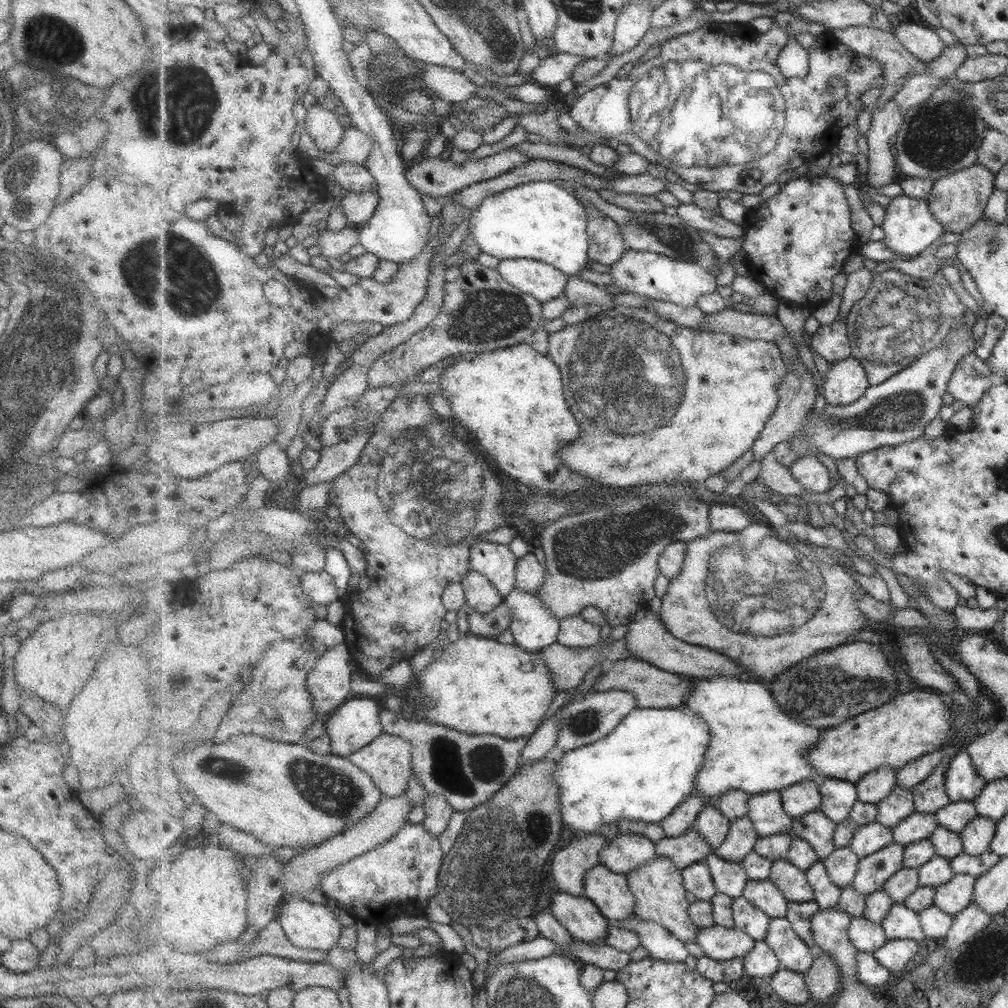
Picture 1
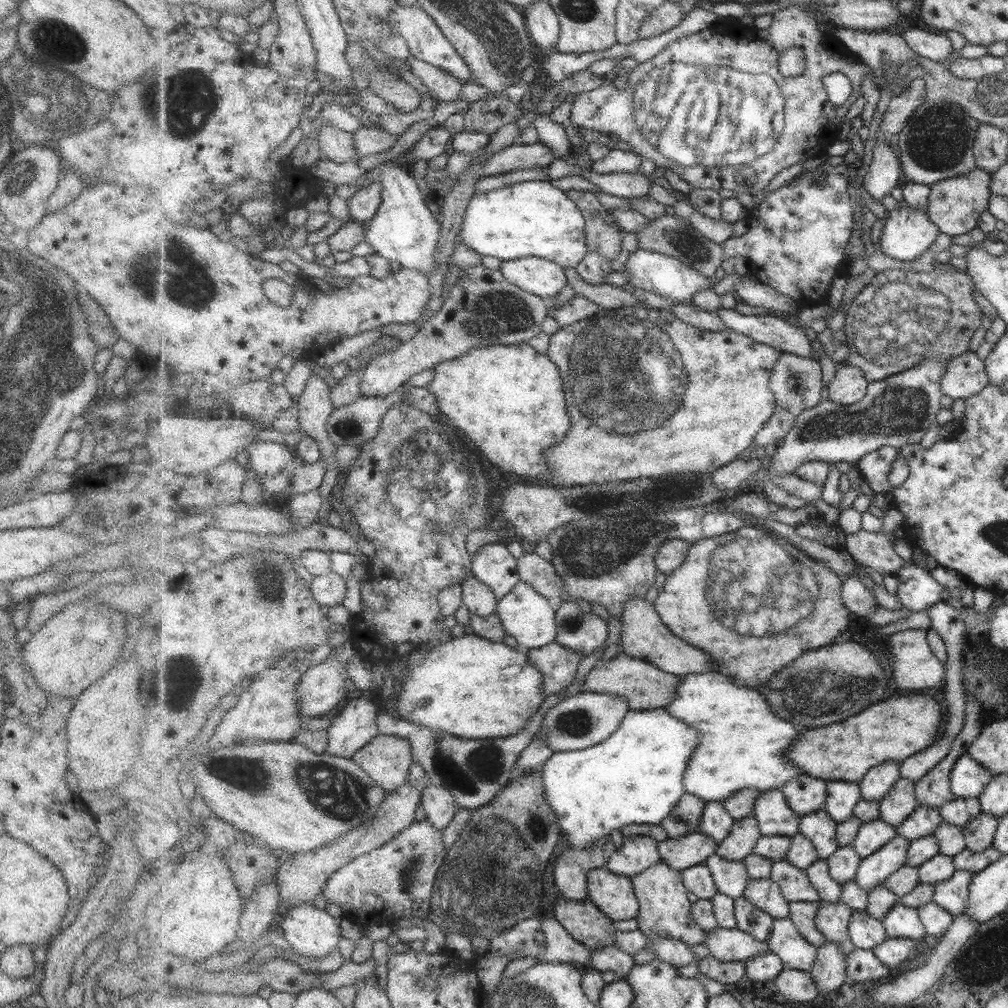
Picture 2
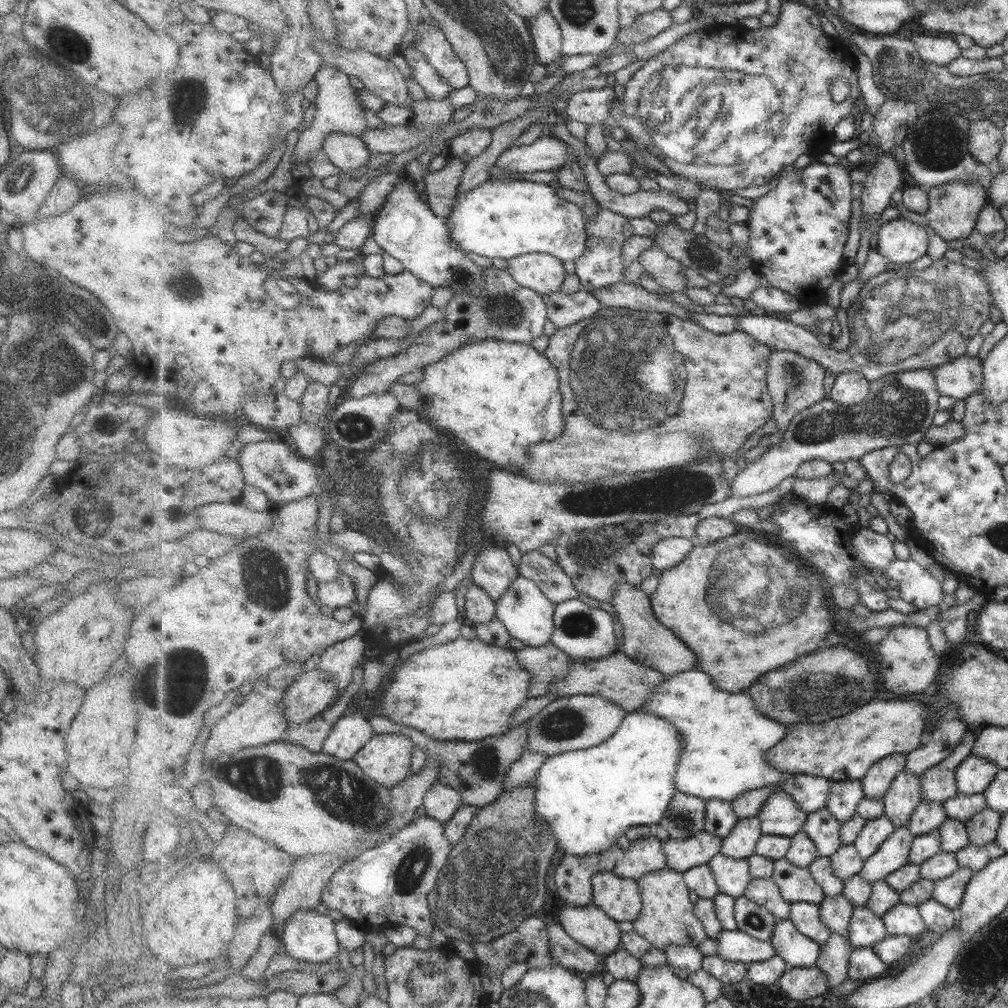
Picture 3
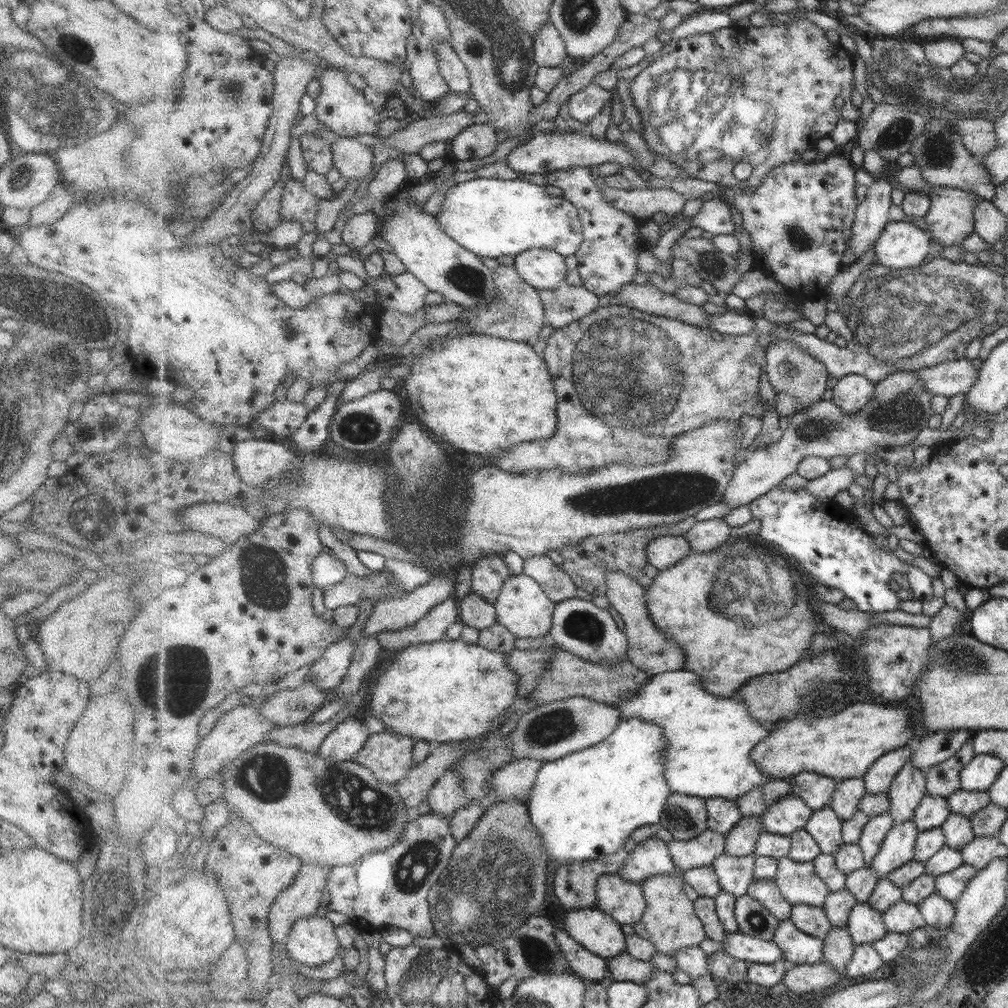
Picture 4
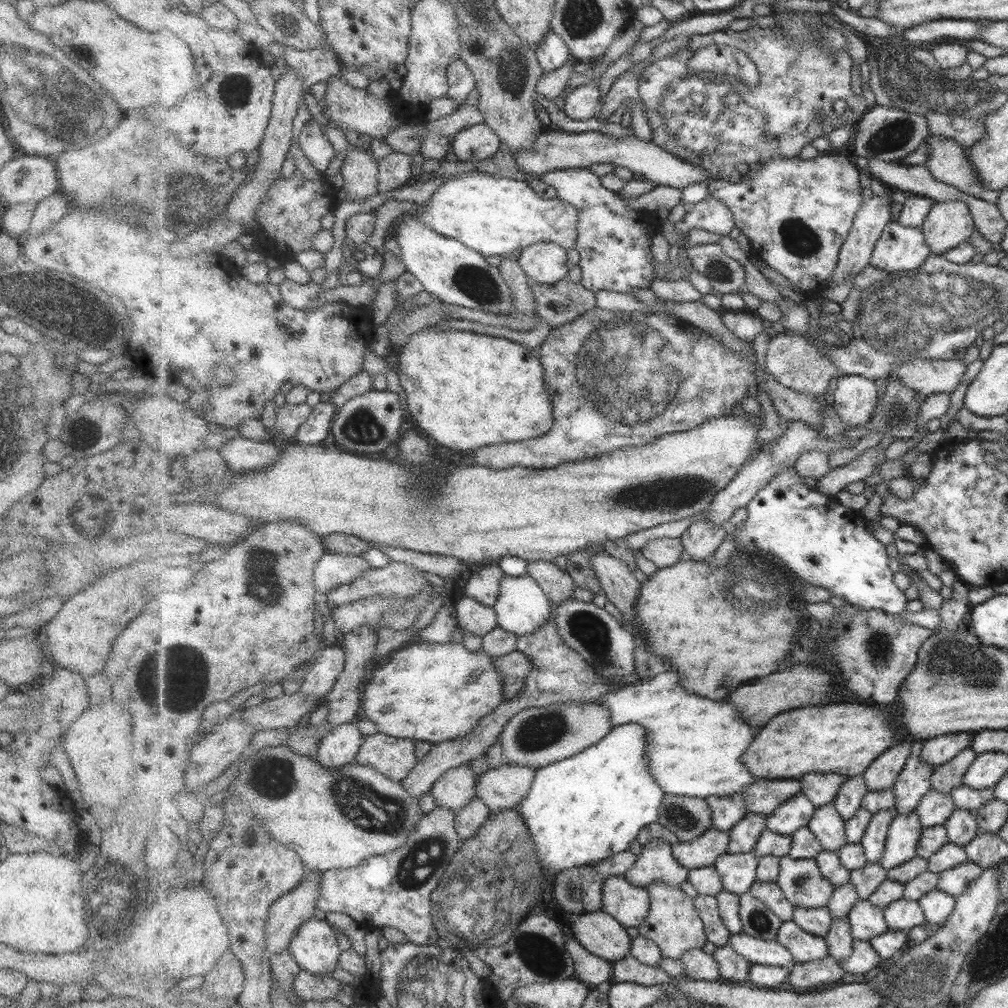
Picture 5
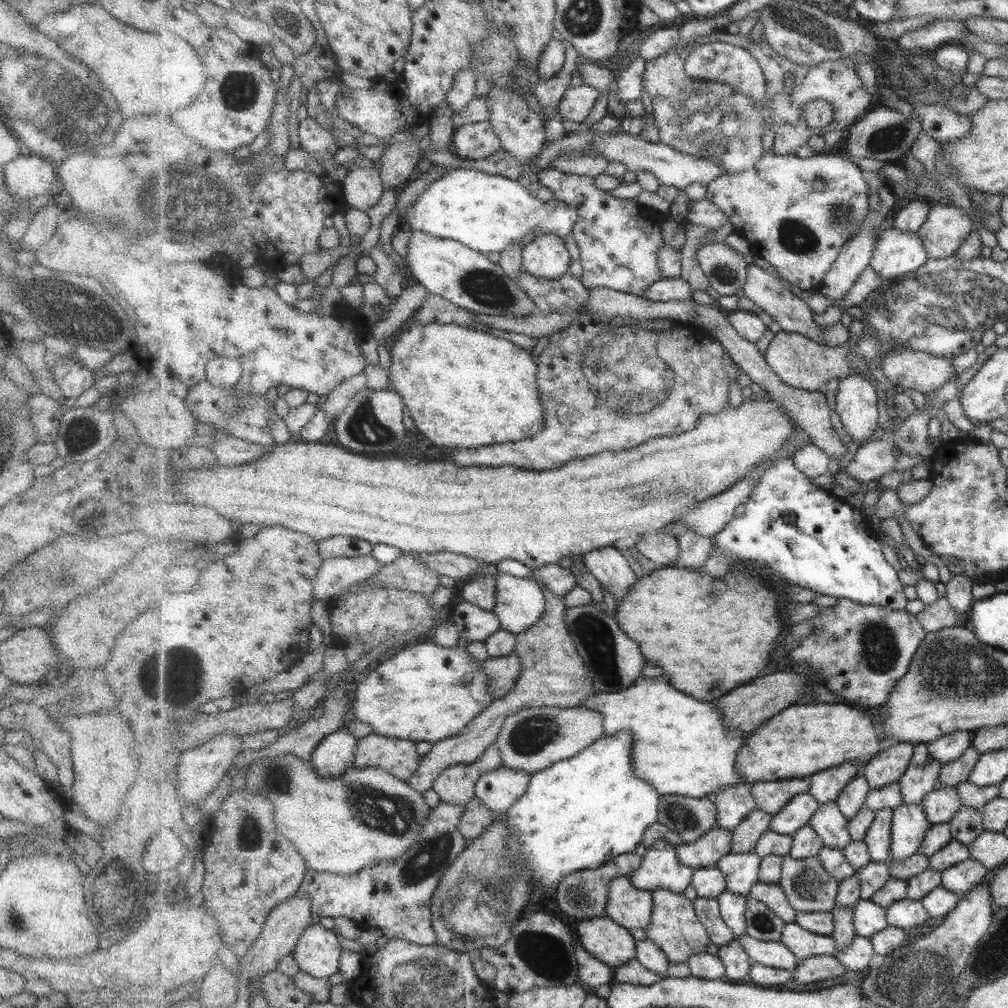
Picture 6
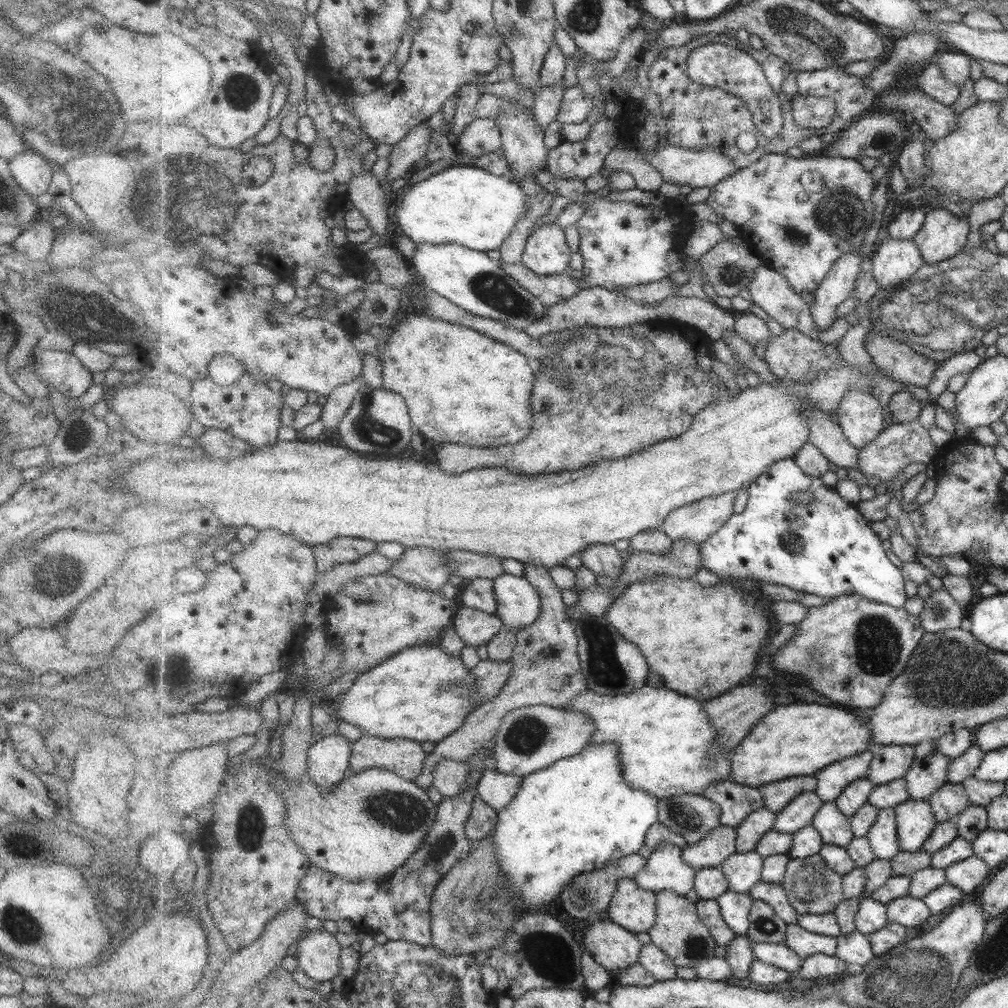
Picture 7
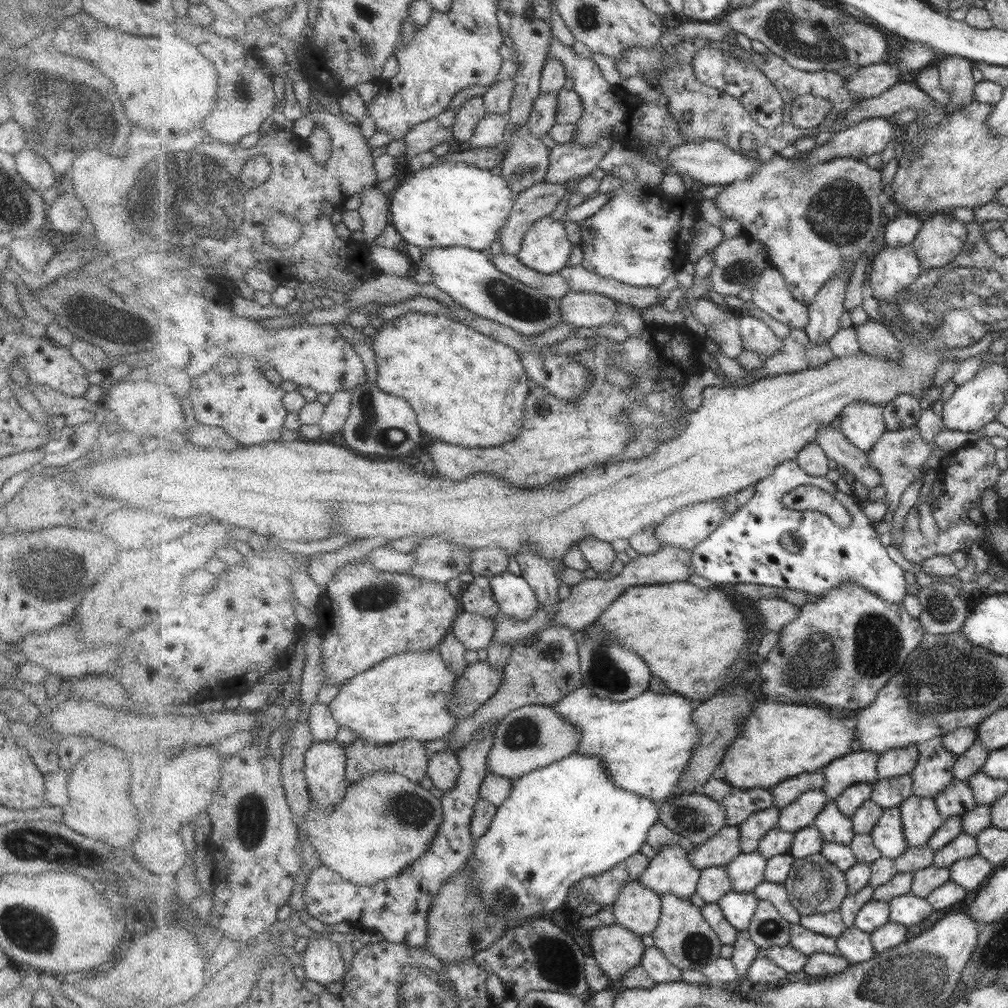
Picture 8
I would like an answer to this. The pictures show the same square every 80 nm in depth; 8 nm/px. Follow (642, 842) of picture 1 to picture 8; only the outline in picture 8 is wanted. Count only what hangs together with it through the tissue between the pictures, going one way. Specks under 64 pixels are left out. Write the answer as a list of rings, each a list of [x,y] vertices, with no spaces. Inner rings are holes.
[[[677,845],[666,846],[651,859],[639,878],[640,883],[661,895],[671,893],[689,899],[697,893],[701,870],[693,866],[688,853]]]

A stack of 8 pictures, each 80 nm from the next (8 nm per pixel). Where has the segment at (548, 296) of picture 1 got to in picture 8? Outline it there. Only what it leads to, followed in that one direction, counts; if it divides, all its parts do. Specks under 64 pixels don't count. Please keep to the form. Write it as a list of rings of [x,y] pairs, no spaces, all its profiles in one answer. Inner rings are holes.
[[[550,217],[535,222],[535,225],[527,233],[524,246],[521,246],[519,260],[528,268],[543,274],[560,273],[570,265],[572,256],[572,244],[567,235],[566,224],[563,219],[558,221],[552,220]]]

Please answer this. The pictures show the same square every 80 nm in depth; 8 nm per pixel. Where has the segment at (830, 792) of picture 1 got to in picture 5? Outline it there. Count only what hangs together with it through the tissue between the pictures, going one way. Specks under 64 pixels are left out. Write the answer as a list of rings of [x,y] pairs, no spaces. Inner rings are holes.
[[[864,775],[848,778],[836,794],[834,806],[846,821],[857,815],[864,804],[865,795],[869,792],[868,784]]]

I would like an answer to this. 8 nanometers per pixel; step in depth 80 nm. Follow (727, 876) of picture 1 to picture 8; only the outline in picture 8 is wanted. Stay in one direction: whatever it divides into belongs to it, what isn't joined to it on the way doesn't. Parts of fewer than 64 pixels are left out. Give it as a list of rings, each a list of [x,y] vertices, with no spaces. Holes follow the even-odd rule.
[[[757,850],[736,856],[726,867],[735,891],[753,893],[765,880],[768,860]]]

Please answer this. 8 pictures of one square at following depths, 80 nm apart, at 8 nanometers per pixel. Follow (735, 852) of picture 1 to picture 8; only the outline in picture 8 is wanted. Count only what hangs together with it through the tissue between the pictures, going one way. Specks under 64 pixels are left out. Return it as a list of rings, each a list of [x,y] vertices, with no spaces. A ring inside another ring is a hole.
[[[767,808],[749,817],[740,825],[741,850],[745,854],[755,852],[768,832],[778,826],[781,812],[779,809]]]

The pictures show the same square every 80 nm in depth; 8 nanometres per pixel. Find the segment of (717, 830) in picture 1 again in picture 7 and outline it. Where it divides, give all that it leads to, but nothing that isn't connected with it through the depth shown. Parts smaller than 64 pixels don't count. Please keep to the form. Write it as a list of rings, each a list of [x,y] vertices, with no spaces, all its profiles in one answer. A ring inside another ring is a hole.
[[[733,778],[712,784],[702,795],[708,797],[711,801],[717,802],[721,806],[723,814],[721,814],[720,824],[733,828],[741,826],[745,822],[745,819],[751,816],[753,812],[765,807],[765,796],[760,789],[739,784]]]

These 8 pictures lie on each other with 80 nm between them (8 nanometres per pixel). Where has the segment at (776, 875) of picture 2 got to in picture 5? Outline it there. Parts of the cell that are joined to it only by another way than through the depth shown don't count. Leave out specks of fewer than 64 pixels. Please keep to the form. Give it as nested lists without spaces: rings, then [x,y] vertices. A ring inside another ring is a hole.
[[[786,856],[780,859],[780,875],[776,880],[776,883],[783,889],[785,896],[797,907],[827,907],[829,901],[832,899],[833,892],[836,891],[836,885],[824,876],[816,859],[795,860],[791,856]]]

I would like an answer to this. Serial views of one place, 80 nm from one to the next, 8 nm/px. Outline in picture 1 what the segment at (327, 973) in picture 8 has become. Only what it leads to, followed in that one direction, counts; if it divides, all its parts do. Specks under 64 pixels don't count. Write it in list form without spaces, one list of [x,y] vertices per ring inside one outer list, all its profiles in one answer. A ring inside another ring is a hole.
[[[287,897],[278,909],[278,918],[288,940],[297,948],[304,948],[308,951],[319,950],[325,953],[331,948],[339,946],[339,936],[343,932],[343,926],[337,919],[337,914],[327,904],[307,901],[299,897]]]

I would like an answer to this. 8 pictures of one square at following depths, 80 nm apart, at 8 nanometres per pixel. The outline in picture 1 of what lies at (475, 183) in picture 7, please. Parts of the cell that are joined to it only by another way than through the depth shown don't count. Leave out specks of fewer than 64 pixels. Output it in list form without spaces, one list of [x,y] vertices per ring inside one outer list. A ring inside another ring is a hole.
[[[539,181],[529,182],[487,197],[475,211],[471,212],[468,228],[481,246],[481,252],[487,255],[500,261],[507,259],[542,261],[560,269],[570,278],[579,275],[579,272],[591,263],[588,223],[589,216],[585,206],[571,191],[557,186],[554,181]]]

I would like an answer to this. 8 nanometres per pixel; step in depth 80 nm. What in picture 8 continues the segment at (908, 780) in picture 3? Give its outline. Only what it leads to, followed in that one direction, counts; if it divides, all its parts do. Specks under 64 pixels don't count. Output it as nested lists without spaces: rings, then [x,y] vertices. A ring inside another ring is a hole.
[[[943,737],[920,743],[919,760],[913,777],[913,794],[919,797],[936,796],[955,780],[954,766],[959,756],[945,749]]]

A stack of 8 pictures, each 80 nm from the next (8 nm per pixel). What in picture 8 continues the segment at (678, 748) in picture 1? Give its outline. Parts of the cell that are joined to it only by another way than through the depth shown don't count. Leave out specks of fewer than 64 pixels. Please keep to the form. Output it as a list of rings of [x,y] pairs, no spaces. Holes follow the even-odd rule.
[[[578,752],[563,760],[550,764],[545,768],[537,769],[521,778],[514,779],[511,796],[503,806],[498,808],[498,814],[495,816],[492,827],[489,832],[476,840],[475,851],[468,862],[469,867],[474,868],[474,885],[476,891],[482,894],[484,903],[490,911],[493,911],[498,917],[508,920],[508,924],[519,924],[527,919],[547,917],[553,910],[561,908],[569,900],[569,890],[575,883],[581,879],[592,877],[612,868],[619,863],[624,863],[630,856],[641,852],[641,848],[648,842],[648,836],[651,828],[660,820],[660,804],[645,798],[629,789],[621,788],[610,775],[604,760],[597,755],[579,754]]]

